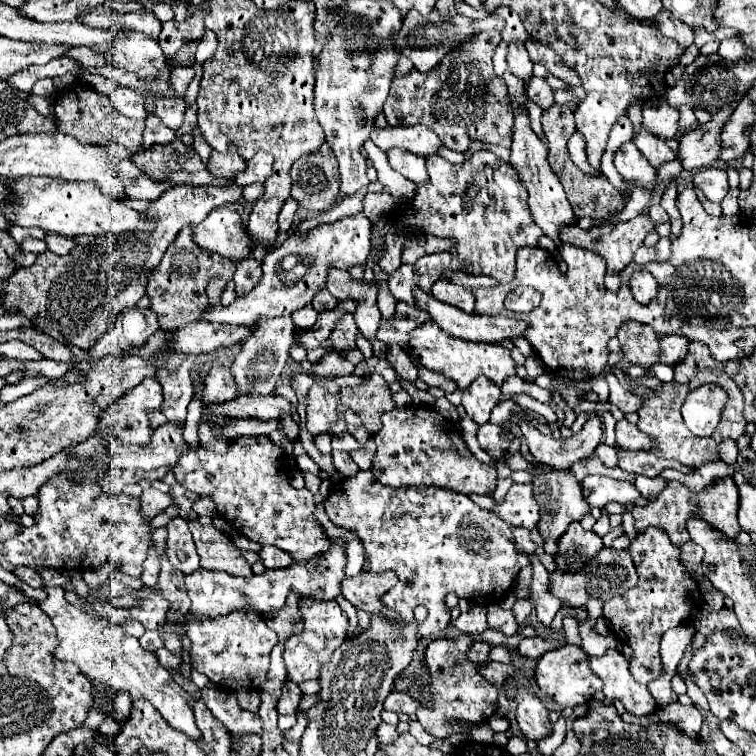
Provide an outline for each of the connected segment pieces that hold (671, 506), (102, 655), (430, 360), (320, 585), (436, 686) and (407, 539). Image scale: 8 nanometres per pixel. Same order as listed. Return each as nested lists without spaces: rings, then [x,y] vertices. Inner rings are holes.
[[[716,477],[712,481],[712,485],[704,487],[702,491],[692,491],[686,485],[682,485],[680,481],[670,481],[668,487],[656,497],[654,503],[650,503],[646,507],[634,507],[634,511],[632,511],[638,531],[646,529],[648,525],[662,527],[662,529],[666,529],[670,541],[676,547],[680,547],[682,543],[690,541],[688,531],[686,531],[686,521],[692,515],[702,517],[704,521],[714,525],[718,531],[722,531],[726,537],[736,537],[740,533],[740,525],[738,525],[736,513],[738,513],[738,489],[736,489],[732,477]]]
[[[44,587],[46,599],[38,603],[38,607],[52,619],[56,627],[58,647],[54,649],[54,657],[60,661],[72,661],[78,663],[78,669],[84,677],[88,677],[94,685],[106,685],[108,691],[118,693],[122,689],[128,689],[132,699],[148,699],[160,715],[172,725],[174,729],[186,733],[190,739],[200,741],[200,731],[196,727],[192,705],[194,697],[186,693],[178,683],[174,683],[170,671],[166,671],[154,653],[140,647],[138,639],[132,635],[126,635],[120,631],[120,627],[114,627],[102,617],[94,617],[92,613],[82,611],[80,607],[72,605],[64,597],[64,587]]]
[[[430,321],[412,331],[410,347],[406,351],[412,359],[418,357],[418,363],[428,367],[430,371],[438,371],[438,373],[454,379],[458,383],[458,387],[464,391],[480,375],[484,375],[486,379],[490,379],[496,385],[502,385],[504,379],[516,375],[516,363],[506,347],[502,347],[502,345],[478,345],[472,341],[462,341],[458,337],[450,337],[448,333],[442,333],[442,329],[438,329],[438,325],[430,323]]]
[[[330,547],[322,557],[306,561],[306,563],[292,563],[290,567],[266,571],[262,575],[252,575],[250,579],[230,577],[228,573],[216,569],[198,569],[186,577],[188,597],[192,601],[190,611],[216,617],[226,615],[234,609],[254,609],[258,613],[270,613],[282,609],[290,591],[300,593],[302,597],[318,597],[318,599],[334,599],[340,593],[340,581],[344,579],[346,557],[344,551],[338,547]]]
[[[458,635],[454,639],[434,639],[426,647],[428,679],[422,683],[428,687],[428,705],[416,711],[418,721],[434,739],[448,739],[454,733],[468,735],[470,725],[488,721],[498,711],[498,691],[480,673],[476,663],[468,659],[468,651],[474,645],[470,635]]]
[[[360,471],[360,473],[356,473],[354,477],[348,477],[348,479],[344,479],[340,485],[336,485],[336,487],[332,489],[332,493],[328,495],[328,499],[324,501],[324,509],[326,509],[326,513],[328,513],[328,517],[330,517],[330,521],[332,521],[334,525],[350,527],[350,529],[362,539],[364,551],[366,551],[366,559],[368,559],[368,563],[370,563],[370,571],[372,571],[372,573],[380,573],[380,571],[384,571],[384,569],[392,569],[392,571],[398,573],[400,581],[394,585],[392,591],[388,591],[388,593],[382,597],[382,601],[384,601],[386,607],[394,609],[406,623],[412,623],[412,621],[414,621],[412,609],[414,609],[416,605],[424,605],[424,607],[428,609],[428,613],[430,613],[428,619],[420,623],[420,637],[424,637],[424,639],[436,637],[438,633],[442,633],[442,631],[450,625],[450,609],[446,607],[446,601],[444,601],[444,597],[446,597],[448,593],[456,593],[458,597],[470,597],[470,603],[492,605],[492,603],[500,601],[500,599],[506,595],[508,589],[512,589],[512,585],[514,585],[514,581],[516,581],[516,577],[518,577],[518,571],[520,571],[524,565],[530,565],[530,555],[534,555],[536,549],[542,547],[542,537],[540,537],[538,529],[530,531],[530,529],[514,527],[514,525],[502,521],[500,517],[496,517],[494,513],[490,513],[488,509],[480,509],[470,497],[466,497],[466,495],[462,495],[462,493],[450,493],[450,489],[414,489],[414,487],[398,487],[398,489],[394,489],[394,487],[382,485],[380,481],[376,481],[376,477],[372,477],[372,473],[368,473],[368,471]]]

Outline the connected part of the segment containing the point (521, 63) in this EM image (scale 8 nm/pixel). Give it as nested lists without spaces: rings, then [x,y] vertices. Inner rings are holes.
[[[510,43],[508,45],[508,69],[514,77],[520,81],[530,81],[532,79],[532,61],[528,57],[528,51],[524,43]]]

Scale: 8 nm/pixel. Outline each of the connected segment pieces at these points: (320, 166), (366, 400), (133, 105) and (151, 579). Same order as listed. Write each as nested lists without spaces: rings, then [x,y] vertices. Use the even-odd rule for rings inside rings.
[[[322,145],[318,153],[308,155],[298,159],[292,169],[292,193],[290,197],[294,197],[300,207],[308,209],[308,211],[326,211],[330,209],[336,201],[338,201],[338,193],[340,193],[340,181],[338,181],[338,161],[334,161],[334,151],[330,149],[330,145]]]
[[[378,373],[366,375],[364,381],[356,387],[340,387],[338,395],[340,401],[362,419],[364,427],[372,435],[382,429],[380,415],[390,409],[396,409],[390,385]]]
[[[118,87],[116,93],[110,97],[110,101],[122,115],[126,115],[130,119],[146,119],[146,115],[148,115],[144,109],[142,97],[128,87]]]
[[[150,547],[150,557],[144,561],[144,571],[142,571],[142,581],[144,585],[156,585],[160,575],[160,555],[156,553],[156,547]]]

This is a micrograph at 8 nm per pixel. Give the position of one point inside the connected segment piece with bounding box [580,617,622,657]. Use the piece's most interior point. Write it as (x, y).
(594, 644)

